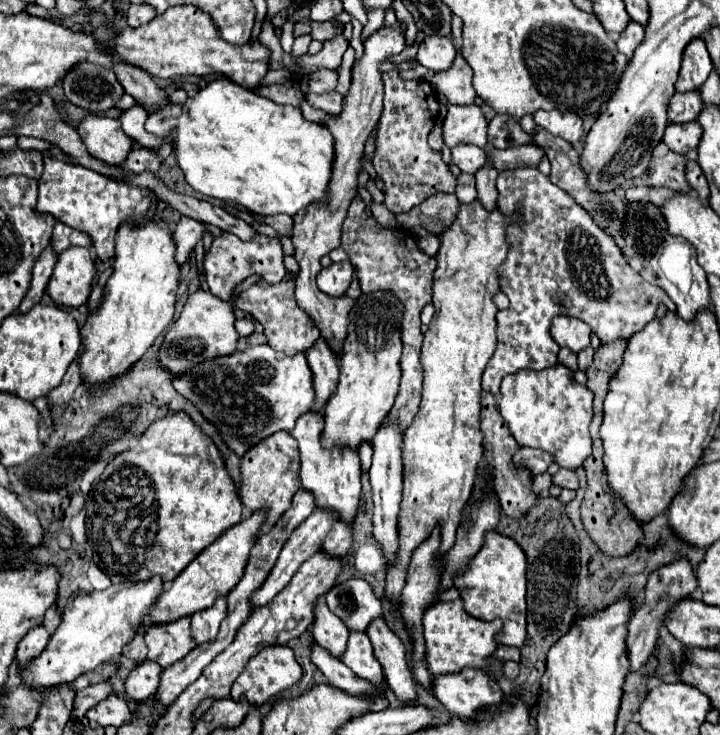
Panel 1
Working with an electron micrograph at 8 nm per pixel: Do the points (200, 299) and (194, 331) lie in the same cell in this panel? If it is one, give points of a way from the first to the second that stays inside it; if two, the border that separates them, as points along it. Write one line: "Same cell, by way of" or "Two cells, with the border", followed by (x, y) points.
Same cell, by way of (192, 316)

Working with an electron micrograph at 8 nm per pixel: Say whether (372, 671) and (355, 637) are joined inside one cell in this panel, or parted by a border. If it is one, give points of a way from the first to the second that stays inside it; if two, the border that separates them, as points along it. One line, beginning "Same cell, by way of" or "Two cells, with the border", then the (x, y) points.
Same cell, by way of (359, 669)

